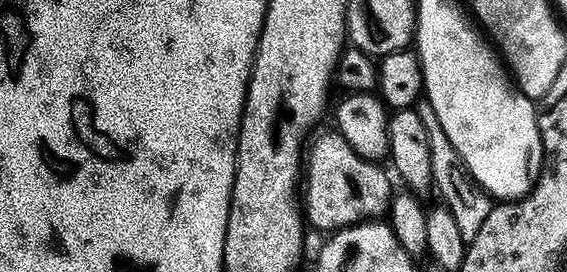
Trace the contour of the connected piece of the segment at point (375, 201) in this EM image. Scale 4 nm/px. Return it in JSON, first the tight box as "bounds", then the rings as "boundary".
{"bounds":[303,130,395,234],"boundary":[[[337,130],[320,132],[312,137],[303,160],[303,219],[306,225],[332,234],[351,224],[384,217],[395,195],[395,187],[389,181],[390,173],[385,173],[380,163],[360,157]]]}

